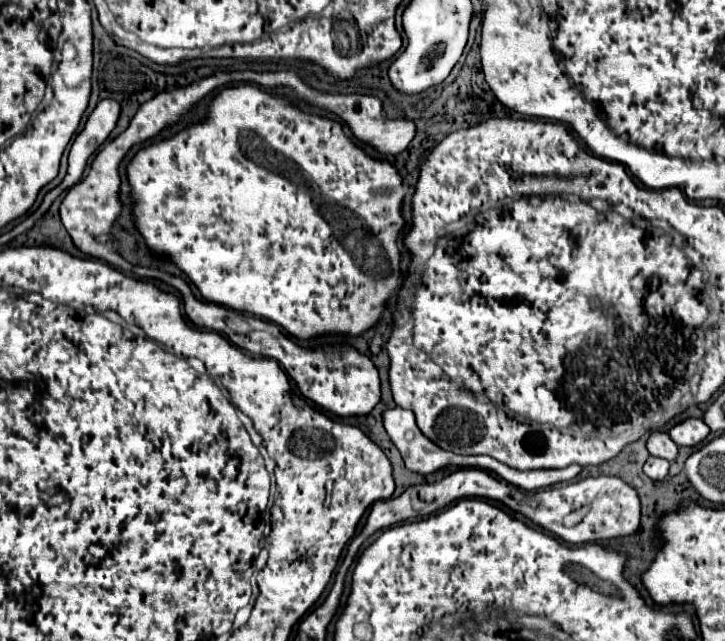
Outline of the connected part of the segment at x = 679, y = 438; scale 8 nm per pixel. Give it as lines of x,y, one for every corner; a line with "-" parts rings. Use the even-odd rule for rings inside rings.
689,417
689,419
673,425
673,427
669,429
669,435
671,435
671,439
673,439
677,445
693,447
693,445
699,445
699,443
709,435
709,427
705,425
703,419

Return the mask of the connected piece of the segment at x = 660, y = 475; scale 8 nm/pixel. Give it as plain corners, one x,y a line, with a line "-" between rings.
651,455
651,457
645,461
643,471
645,471
645,473
651,477
651,479
661,481
661,479
665,479
665,477
667,477
669,463
667,463
665,459
659,459
659,457
653,457
653,455

